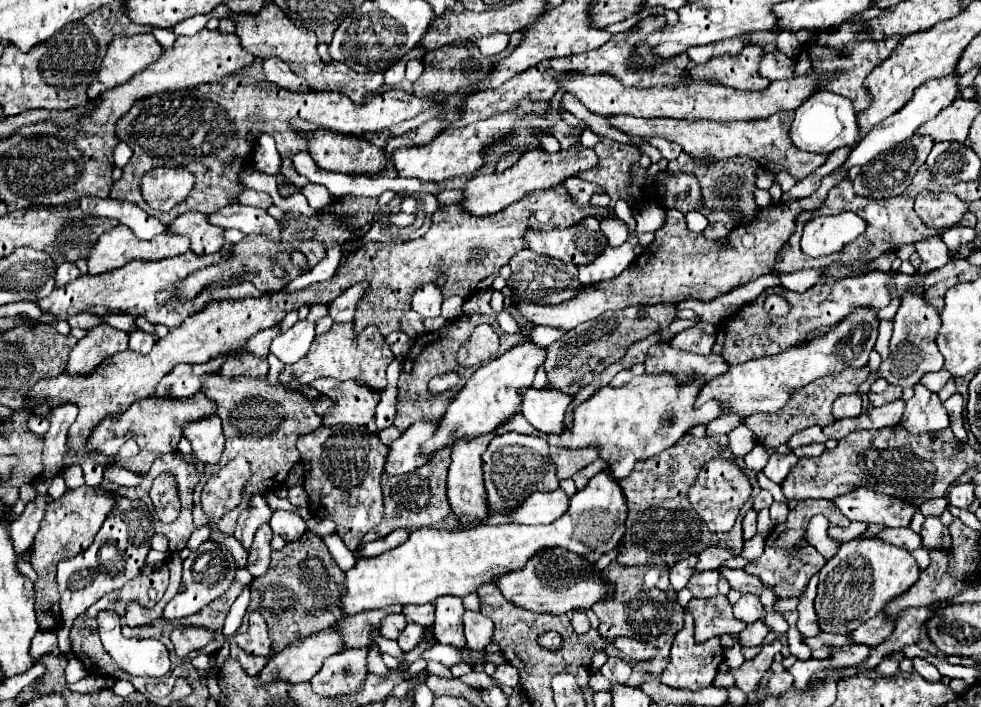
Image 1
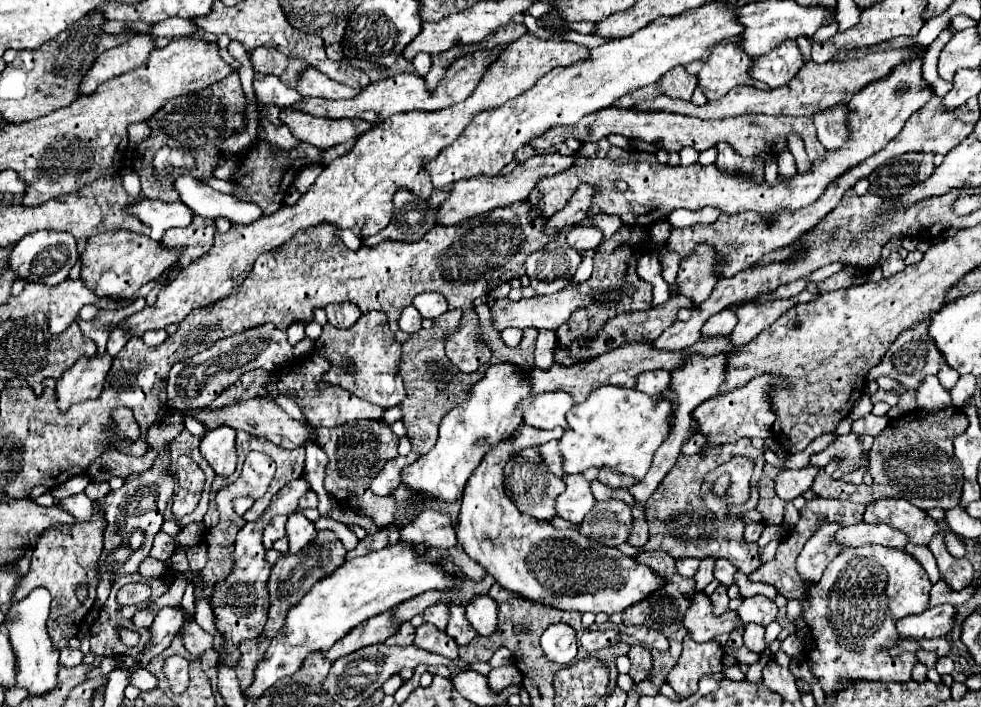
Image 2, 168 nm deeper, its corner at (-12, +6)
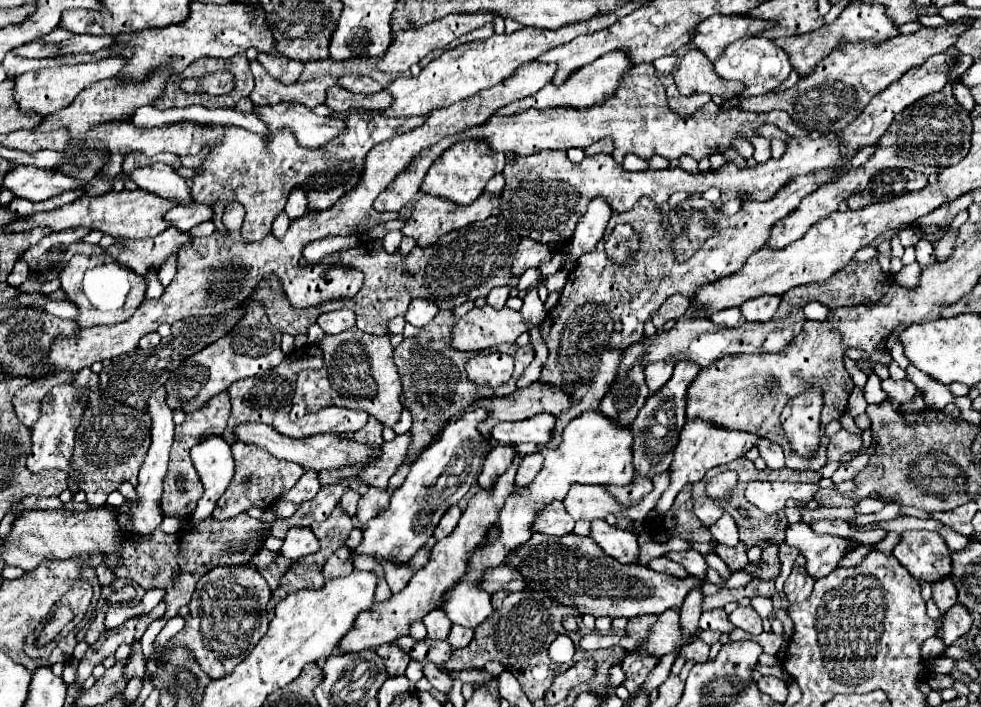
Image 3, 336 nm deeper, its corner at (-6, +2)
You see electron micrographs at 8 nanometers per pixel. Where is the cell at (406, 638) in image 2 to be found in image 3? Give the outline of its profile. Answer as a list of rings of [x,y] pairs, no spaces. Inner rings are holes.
[[[381,645],[375,649],[377,655],[385,661],[385,669],[389,673],[389,677],[399,677],[405,673],[407,663],[411,661],[411,657],[407,653],[403,653],[399,647],[395,645]]]

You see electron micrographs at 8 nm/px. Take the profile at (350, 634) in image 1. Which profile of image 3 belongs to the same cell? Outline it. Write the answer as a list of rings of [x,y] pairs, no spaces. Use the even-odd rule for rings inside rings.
[[[501,565],[499,569],[487,571],[483,581],[483,589],[491,595],[497,591],[523,591],[525,587],[525,577],[521,577],[521,573],[517,573],[513,565]]]

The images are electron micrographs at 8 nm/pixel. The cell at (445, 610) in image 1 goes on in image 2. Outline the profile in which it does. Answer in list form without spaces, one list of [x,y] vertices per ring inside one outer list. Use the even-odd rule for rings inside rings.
[[[449,605],[449,623],[445,631],[457,641],[457,645],[467,645],[477,635],[475,629],[471,629],[471,623],[467,621],[463,609],[465,605]]]

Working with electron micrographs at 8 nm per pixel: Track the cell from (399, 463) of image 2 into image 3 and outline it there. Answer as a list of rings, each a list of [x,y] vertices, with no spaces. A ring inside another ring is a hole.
[[[369,489],[357,503],[357,527],[363,529],[369,519],[373,519],[379,511],[383,511],[389,505],[391,493],[389,491],[379,491],[379,489]]]

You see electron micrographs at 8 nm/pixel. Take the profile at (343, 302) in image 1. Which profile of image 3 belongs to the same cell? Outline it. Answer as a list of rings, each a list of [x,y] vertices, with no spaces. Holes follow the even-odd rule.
[[[351,309],[323,313],[317,319],[317,323],[325,333],[341,333],[341,331],[347,331],[347,329],[351,329],[355,325],[355,313]]]

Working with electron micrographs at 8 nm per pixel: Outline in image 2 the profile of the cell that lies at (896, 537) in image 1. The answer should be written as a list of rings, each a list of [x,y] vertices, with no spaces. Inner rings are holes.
[[[857,523],[851,527],[843,527],[837,531],[837,541],[845,543],[845,547],[859,547],[865,543],[879,543],[885,547],[905,547],[907,535],[903,531],[891,529],[887,525],[871,525],[871,523]]]

